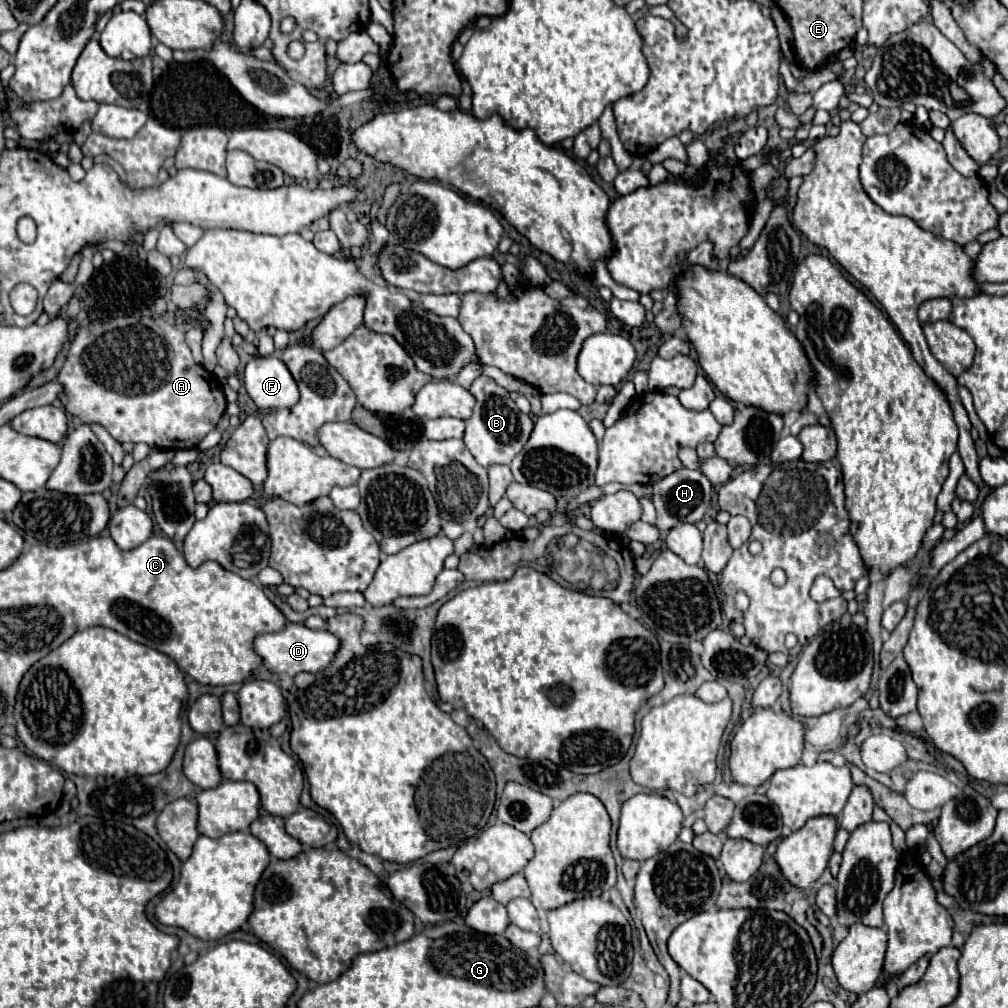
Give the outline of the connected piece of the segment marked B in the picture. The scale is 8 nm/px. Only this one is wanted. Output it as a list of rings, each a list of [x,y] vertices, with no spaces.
[[[479,376],[471,384],[469,392],[477,398],[477,404],[473,408],[473,416],[465,422],[465,446],[483,468],[495,464],[511,464],[511,460],[523,450],[525,442],[529,440],[529,434],[533,432],[533,420],[515,406],[505,388],[501,388],[495,380],[487,376]]]

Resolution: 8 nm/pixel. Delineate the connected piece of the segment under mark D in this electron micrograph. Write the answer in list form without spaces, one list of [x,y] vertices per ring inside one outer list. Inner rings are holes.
[[[285,624],[285,630],[273,632],[273,634],[259,634],[253,640],[253,650],[257,656],[261,656],[263,666],[275,674],[287,672],[289,676],[295,676],[299,672],[319,672],[323,670],[331,658],[335,656],[339,648],[339,640],[327,632],[327,630],[311,630],[303,624]]]

